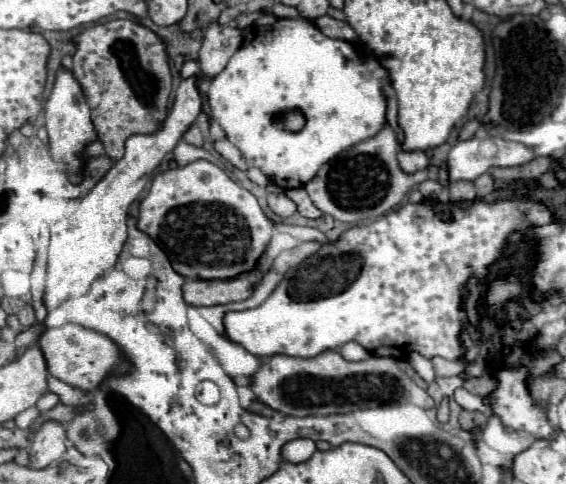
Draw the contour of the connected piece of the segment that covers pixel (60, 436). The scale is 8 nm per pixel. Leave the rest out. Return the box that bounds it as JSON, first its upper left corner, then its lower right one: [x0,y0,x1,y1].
[28,420,66,468]

